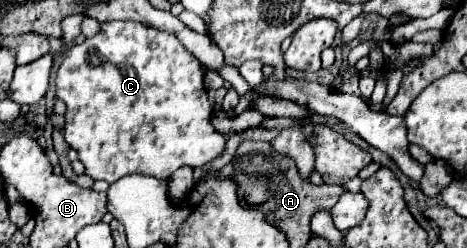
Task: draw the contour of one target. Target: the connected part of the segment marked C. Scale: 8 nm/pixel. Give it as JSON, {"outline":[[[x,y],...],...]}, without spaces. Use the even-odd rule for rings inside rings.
{"outline":[[[106,22],[100,36],[72,46],[56,74],[56,94],[68,106],[64,118],[64,138],[78,150],[86,174],[94,180],[116,182],[126,174],[148,174],[170,178],[180,166],[204,166],[222,156],[226,136],[212,122],[212,104],[202,82],[200,62],[176,36],[160,32],[140,22]]]}

